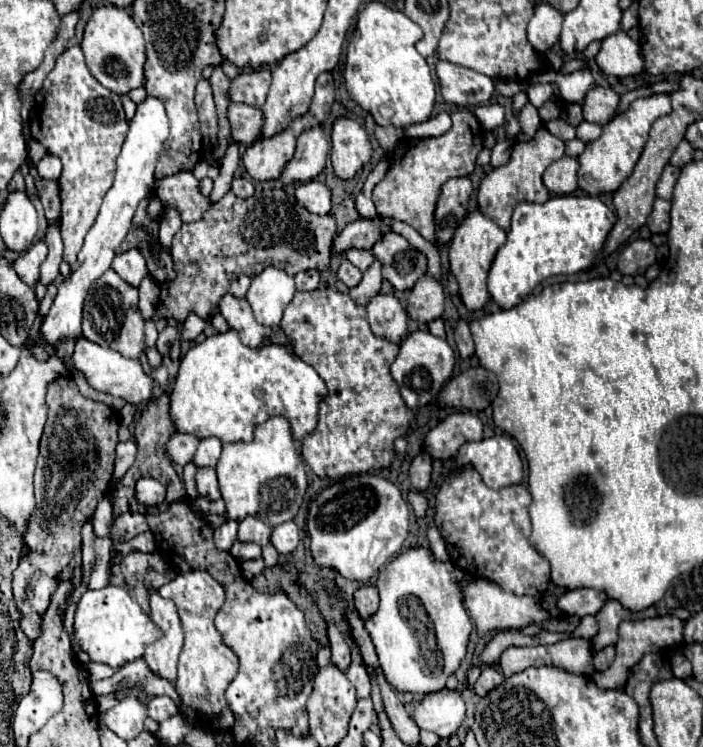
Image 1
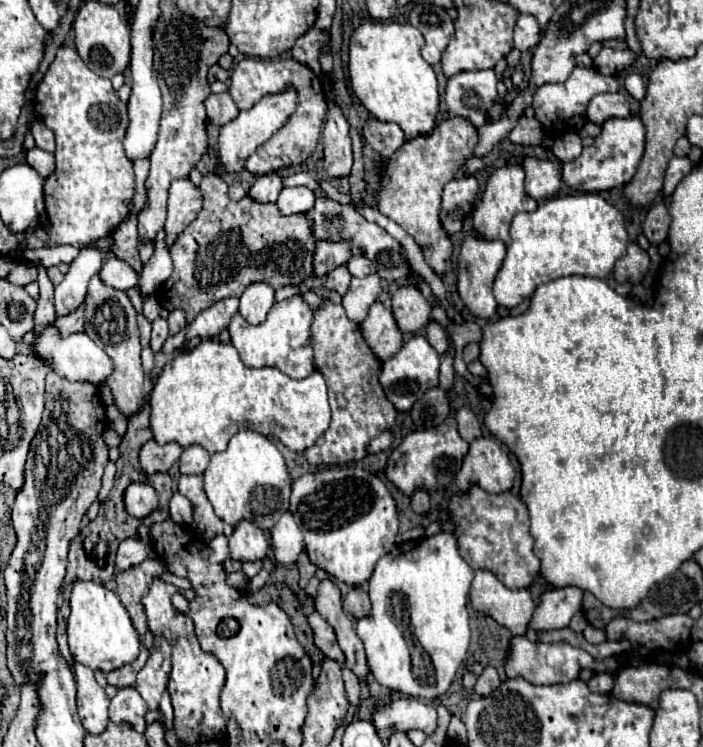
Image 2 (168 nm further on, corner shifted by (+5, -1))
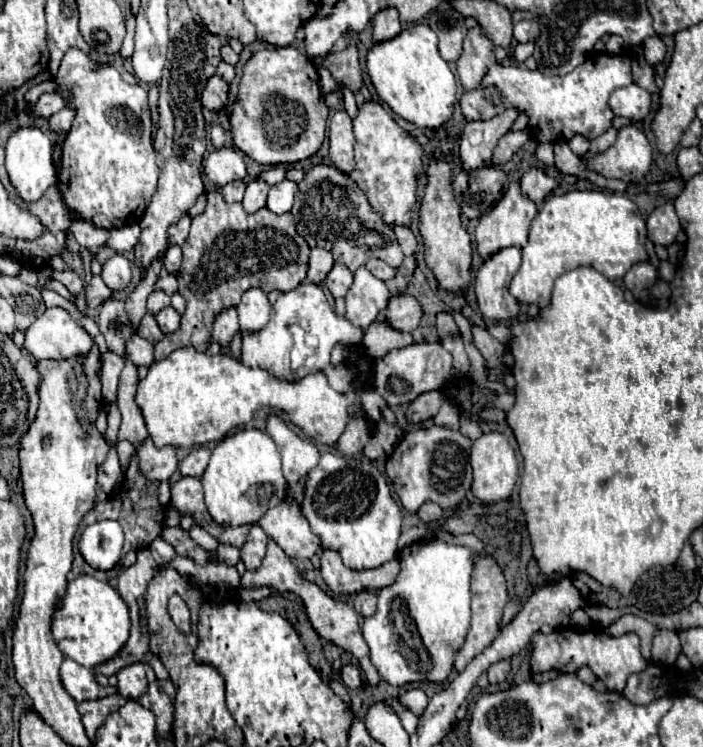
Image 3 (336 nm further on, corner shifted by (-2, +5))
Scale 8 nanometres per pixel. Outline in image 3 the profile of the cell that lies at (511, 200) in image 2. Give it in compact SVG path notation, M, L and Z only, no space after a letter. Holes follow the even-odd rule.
M511 182L503 194L503 198L487 212L479 218L479 226L477 226L477 250L481 254L481 258L491 256L493 252L505 248L505 246L517 246L523 248L527 244L527 232L529 232L529 224L533 220L533 216L537 216L537 206L533 200L529 200L523 192L519 182Z

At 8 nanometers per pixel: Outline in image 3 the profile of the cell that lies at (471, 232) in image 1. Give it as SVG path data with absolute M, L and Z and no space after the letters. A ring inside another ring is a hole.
M501 248L483 260L475 274L475 296L487 320L511 320L519 314L519 302L509 294L509 282L521 266L521 250Z

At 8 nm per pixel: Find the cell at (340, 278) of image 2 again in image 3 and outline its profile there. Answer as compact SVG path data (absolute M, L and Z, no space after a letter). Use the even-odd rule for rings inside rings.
M335 264L333 270L325 278L325 286L329 288L329 292L335 298L345 296L347 290L351 288L351 284L353 284L353 272L345 264Z

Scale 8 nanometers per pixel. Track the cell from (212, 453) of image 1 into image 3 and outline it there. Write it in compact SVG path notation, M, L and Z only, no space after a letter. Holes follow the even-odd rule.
M197 446L189 452L189 456L181 462L181 474L183 476L193 476L193 478L201 478L207 464L211 458L211 448L209 446Z

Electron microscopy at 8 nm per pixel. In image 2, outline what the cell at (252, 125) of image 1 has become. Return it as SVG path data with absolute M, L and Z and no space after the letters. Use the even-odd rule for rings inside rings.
M228 92L210 94L210 96L206 98L204 106L206 106L208 122L212 122L212 124L216 124L216 126L224 126L226 122L234 120L234 118L238 116L238 112L240 112Z

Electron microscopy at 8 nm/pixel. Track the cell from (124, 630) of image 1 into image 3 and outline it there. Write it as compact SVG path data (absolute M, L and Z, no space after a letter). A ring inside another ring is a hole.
M81 574L67 584L63 606L53 614L53 638L61 652L77 664L93 670L107 660L113 660L127 644L131 618L127 604L115 588L93 576Z

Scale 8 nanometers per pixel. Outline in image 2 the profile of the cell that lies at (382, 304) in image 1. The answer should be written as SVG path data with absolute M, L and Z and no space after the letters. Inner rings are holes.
M382 302L372 304L366 320L360 324L360 330L374 356L382 362L394 356L404 344L404 336L396 326L392 312Z

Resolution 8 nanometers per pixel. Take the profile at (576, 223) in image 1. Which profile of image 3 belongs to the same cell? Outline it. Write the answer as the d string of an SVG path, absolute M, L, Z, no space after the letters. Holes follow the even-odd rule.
M571 190L561 196L551 196L545 200L543 208L535 216L529 228L529 242L521 250L521 268L513 276L509 284L509 292L513 298L517 298L521 304L537 304L545 306L551 300L551 288L557 276L579 268L579 266L591 266L597 272L601 272L605 278L615 280L623 278L625 272L639 260L647 260L647 252L643 248L647 230L645 222L639 214L639 208L631 202L627 194L613 194L613 192L601 192L601 190Z

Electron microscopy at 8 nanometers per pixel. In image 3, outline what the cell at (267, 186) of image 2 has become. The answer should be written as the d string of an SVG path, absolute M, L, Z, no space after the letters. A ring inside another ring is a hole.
M261 178L249 180L247 190L245 190L245 198L243 198L243 206L247 212L257 212L259 208L263 208L267 204L267 194L271 190L271 184L267 184Z

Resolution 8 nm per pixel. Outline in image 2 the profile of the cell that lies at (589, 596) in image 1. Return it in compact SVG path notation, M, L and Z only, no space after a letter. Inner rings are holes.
M566 586L566 588L546 590L540 598L540 604L534 610L530 628L536 632L566 628L570 624L570 618L580 608L582 608L582 590L580 588Z

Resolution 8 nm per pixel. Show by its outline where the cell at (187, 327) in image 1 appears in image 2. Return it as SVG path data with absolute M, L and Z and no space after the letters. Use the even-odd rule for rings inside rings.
M172 310L168 316L168 324L170 324L170 334L178 334L184 326L186 326L186 316L182 310Z

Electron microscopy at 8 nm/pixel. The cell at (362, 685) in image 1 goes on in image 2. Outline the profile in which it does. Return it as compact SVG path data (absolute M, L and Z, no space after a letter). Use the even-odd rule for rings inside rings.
M342 668L342 676L344 676L344 688L346 688L346 698L348 698L350 706L348 706L348 714L344 716L339 726L347 725L354 718L358 702L360 702L360 684L358 684L356 674L350 668Z

